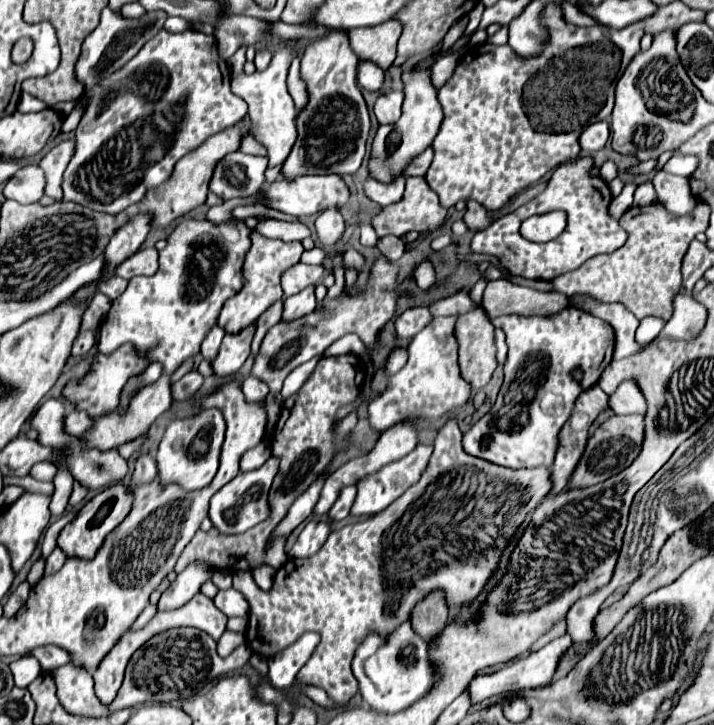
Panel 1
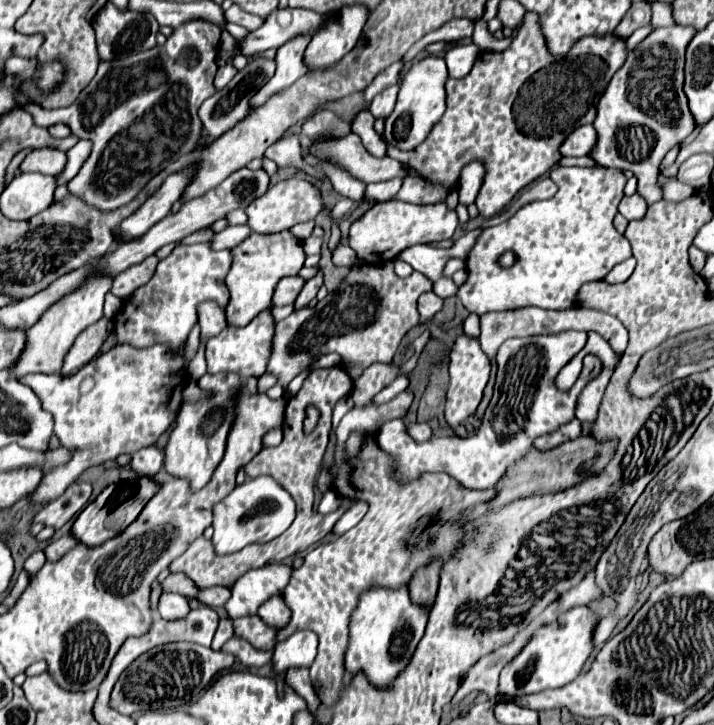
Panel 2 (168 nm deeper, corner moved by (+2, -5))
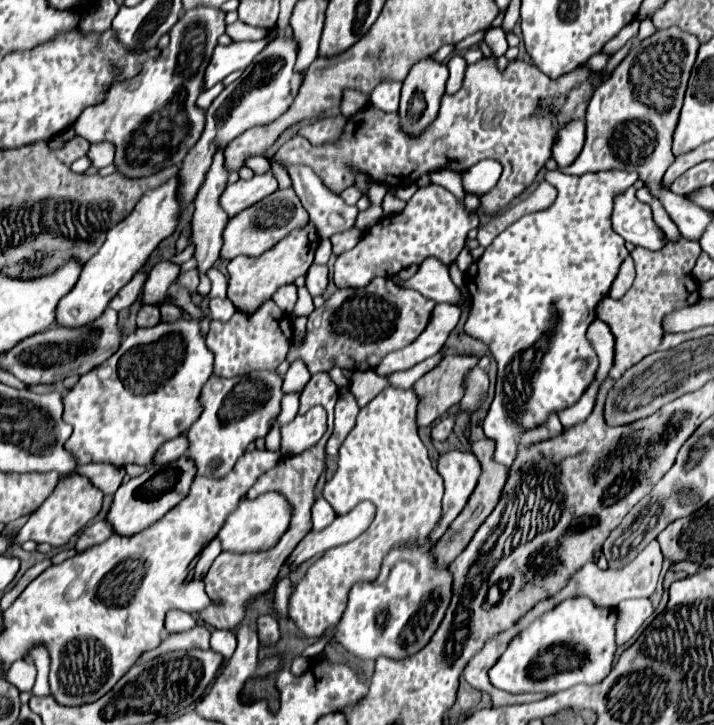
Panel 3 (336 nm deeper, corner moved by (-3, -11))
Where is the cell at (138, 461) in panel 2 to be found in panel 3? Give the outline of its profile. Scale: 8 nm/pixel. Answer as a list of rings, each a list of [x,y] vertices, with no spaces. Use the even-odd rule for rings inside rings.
[[[177,436],[169,442],[165,442],[153,456],[153,466],[155,464],[169,464],[169,462],[175,462],[179,460],[183,454],[187,452],[187,440],[185,436]]]

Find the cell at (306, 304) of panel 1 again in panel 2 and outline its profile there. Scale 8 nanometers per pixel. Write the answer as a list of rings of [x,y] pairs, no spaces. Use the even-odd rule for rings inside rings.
[[[318,270],[318,274],[316,274],[316,276],[312,276],[310,280],[306,280],[306,284],[304,284],[302,292],[298,294],[298,298],[296,298],[296,310],[298,310],[298,308],[308,306],[308,302],[316,296],[316,292],[318,292],[318,288],[320,288],[320,286],[322,286],[322,272]]]

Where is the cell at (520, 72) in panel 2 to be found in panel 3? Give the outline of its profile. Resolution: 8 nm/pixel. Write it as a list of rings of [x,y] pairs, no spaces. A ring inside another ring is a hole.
[[[489,56],[467,68],[459,92],[443,96],[435,124],[431,124],[421,138],[409,140],[407,136],[401,136],[397,114],[387,114],[379,108],[367,106],[347,120],[337,144],[313,146],[303,136],[291,138],[273,154],[271,170],[277,178],[277,162],[309,166],[331,192],[341,194],[353,184],[351,168],[367,172],[371,180],[385,186],[403,188],[435,170],[447,168],[453,172],[465,172],[479,160],[493,158],[501,162],[503,176],[491,192],[481,196],[481,210],[485,214],[497,214],[529,184],[533,184],[539,170],[545,168],[545,162],[551,158],[551,146],[557,132],[565,124],[585,118],[595,88],[609,78],[611,74],[601,76],[599,72],[579,66],[553,80],[535,64],[519,58],[509,60],[507,68],[499,70],[495,56]]]

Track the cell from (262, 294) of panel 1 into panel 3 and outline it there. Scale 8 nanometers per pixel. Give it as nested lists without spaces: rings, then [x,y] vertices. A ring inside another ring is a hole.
[[[309,224],[309,228],[291,232],[285,240],[281,240],[277,246],[273,246],[269,252],[265,252],[257,258],[251,258],[251,256],[233,258],[227,266],[227,270],[229,270],[229,300],[235,304],[235,308],[241,314],[251,316],[265,300],[269,300],[275,294],[275,290],[279,286],[295,282],[295,278],[303,276],[309,270],[309,266],[313,264],[317,244],[319,244],[317,232],[313,232],[313,224]]]

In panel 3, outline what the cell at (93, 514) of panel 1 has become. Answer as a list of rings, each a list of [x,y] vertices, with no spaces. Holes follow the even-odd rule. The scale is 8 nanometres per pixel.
[[[181,456],[181,460],[175,460],[173,464],[147,468],[147,472],[143,472],[141,476],[131,478],[129,482],[119,486],[119,490],[115,492],[115,498],[111,502],[111,508],[105,516],[107,524],[119,536],[133,536],[133,534],[149,528],[165,512],[169,512],[173,506],[177,506],[181,502],[181,498],[189,492],[193,476],[195,476],[195,468],[187,456]]]

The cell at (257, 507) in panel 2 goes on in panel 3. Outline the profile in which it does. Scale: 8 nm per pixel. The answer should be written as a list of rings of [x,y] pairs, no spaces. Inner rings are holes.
[[[265,492],[265,494],[257,496],[255,500],[243,498],[239,502],[239,506],[227,516],[217,538],[221,540],[221,546],[227,552],[237,552],[237,554],[265,552],[265,550],[273,548],[281,540],[281,536],[287,532],[291,516],[293,516],[293,506],[279,492]]]

